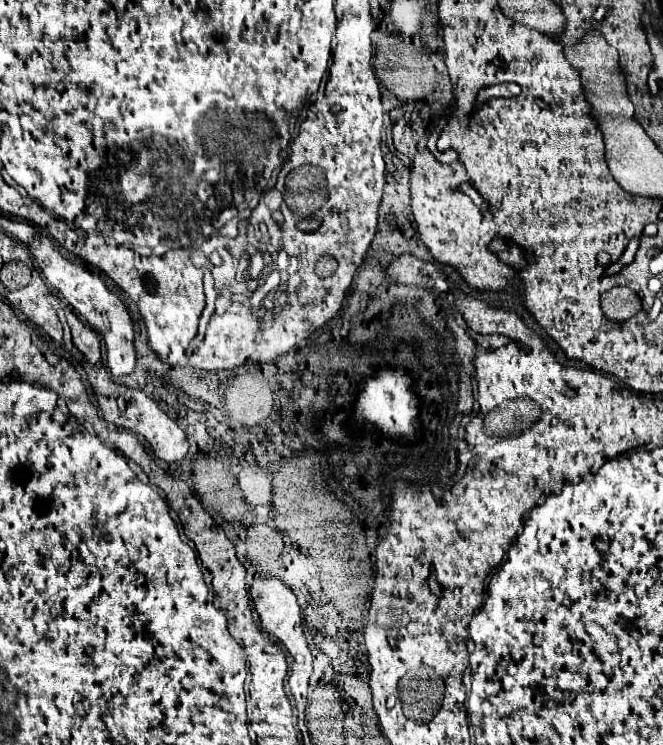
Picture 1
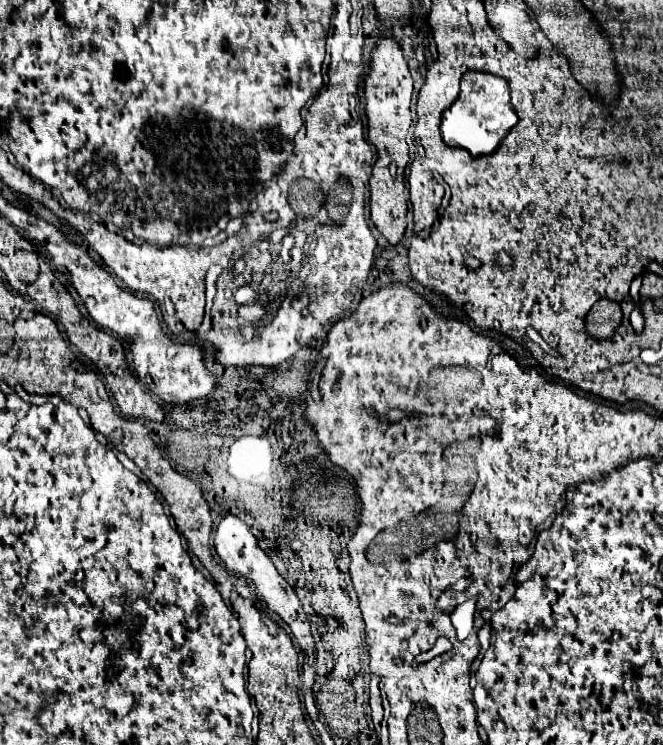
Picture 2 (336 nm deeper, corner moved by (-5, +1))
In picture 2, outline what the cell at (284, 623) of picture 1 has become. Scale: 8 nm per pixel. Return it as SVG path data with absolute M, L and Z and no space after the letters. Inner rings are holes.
M227 514L219 526L217 526L217 534L215 534L215 550L219 554L219 558L223 560L223 564L227 566L227 570L233 570L249 580L253 580L257 592L261 594L261 598L267 602L267 606L277 612L291 628L293 636L297 638L299 646L309 646L309 620L301 608L301 602L297 598L297 594L291 590L291 586L285 582L285 578L277 572L277 568L273 566L273 562L267 558L265 552L261 552L261 548L257 546L255 536L249 532L249 528L245 526L245 522L241 522L239 518Z

